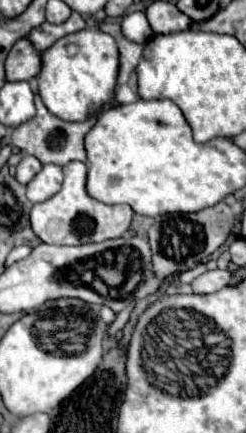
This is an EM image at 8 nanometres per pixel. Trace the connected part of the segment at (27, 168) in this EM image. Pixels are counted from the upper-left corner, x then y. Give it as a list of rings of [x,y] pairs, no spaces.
[[[24,154],[20,164],[16,166],[16,180],[22,184],[28,184],[40,172],[40,168],[42,168],[42,162],[36,156]]]

